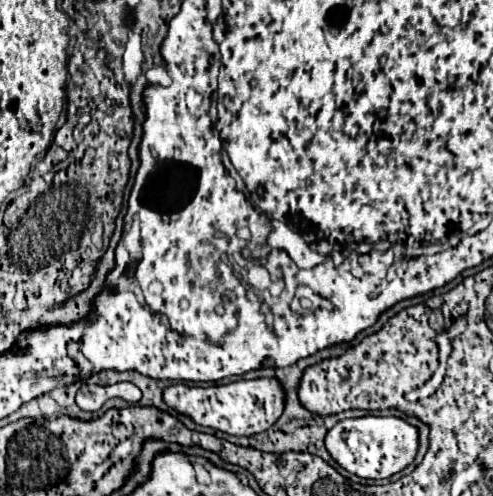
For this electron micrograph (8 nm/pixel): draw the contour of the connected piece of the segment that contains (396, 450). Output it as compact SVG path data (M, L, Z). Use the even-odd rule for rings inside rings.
M362 416L340 420L334 428L328 430L324 438L326 450L330 456L350 474L360 478L390 478L392 474L404 470L416 456L418 450L418 430L404 422L402 418L380 418L380 416Z

